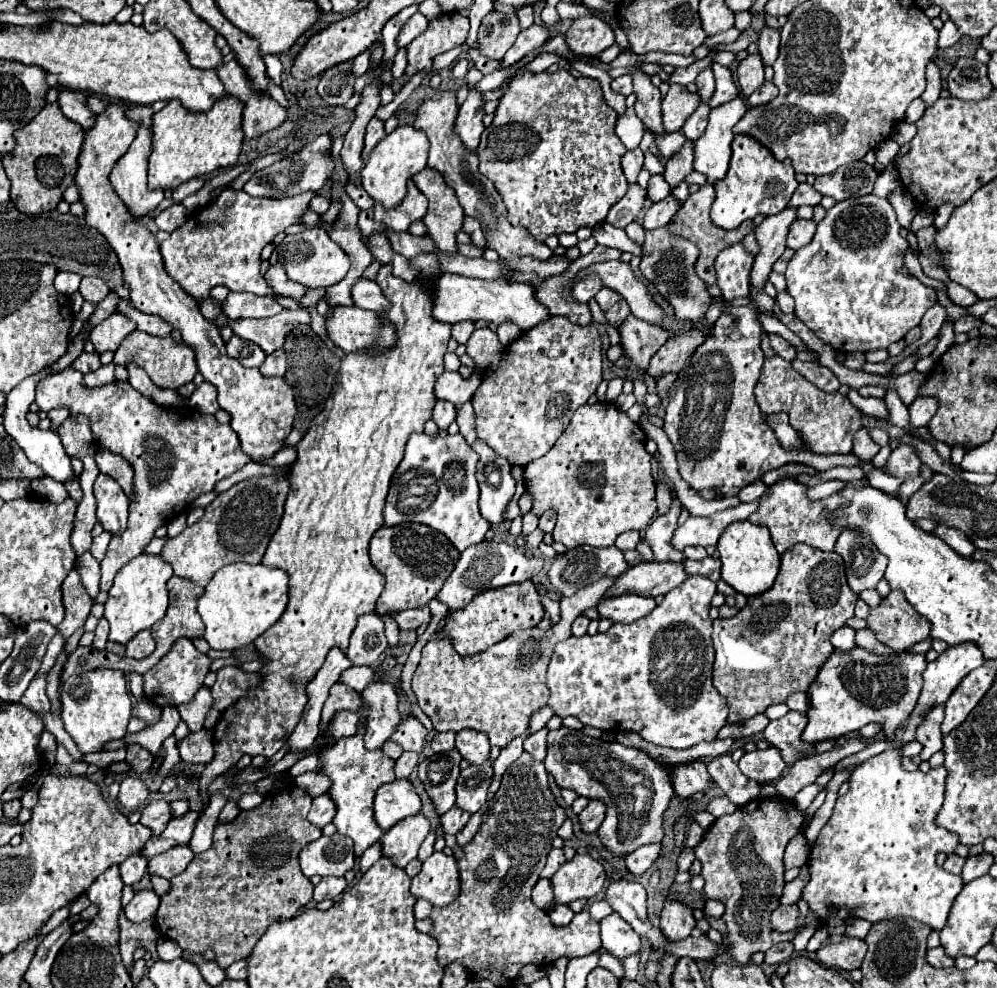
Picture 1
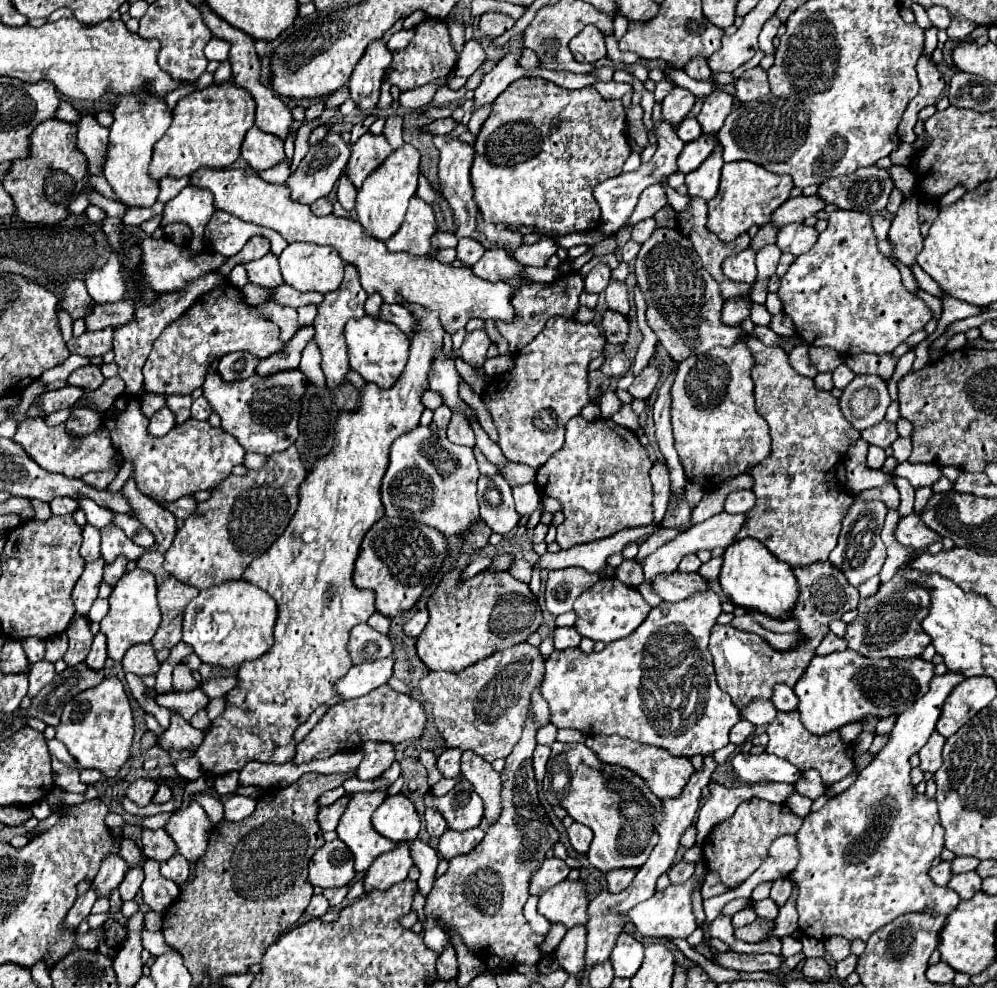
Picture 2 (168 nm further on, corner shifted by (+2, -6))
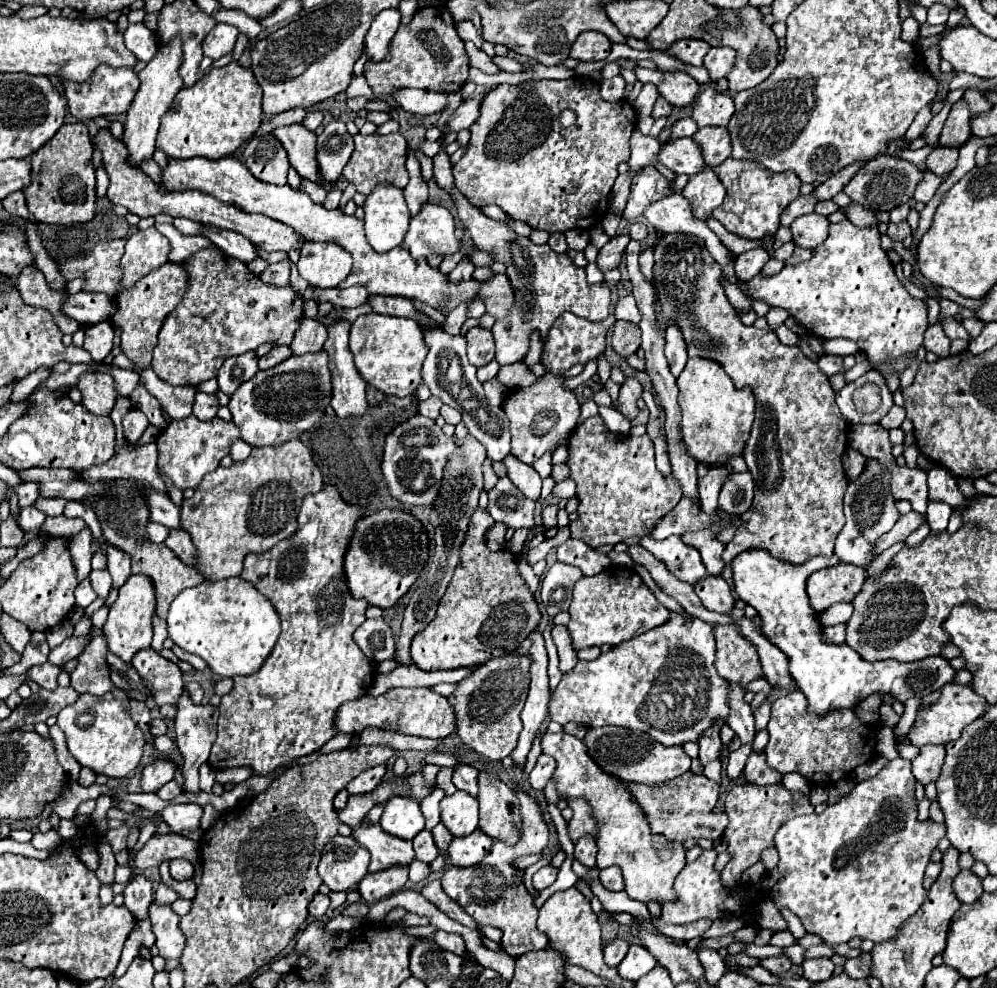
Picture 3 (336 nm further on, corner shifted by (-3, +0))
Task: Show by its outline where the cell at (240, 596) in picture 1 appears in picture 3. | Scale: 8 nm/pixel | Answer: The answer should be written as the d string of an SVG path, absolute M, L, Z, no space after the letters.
M242 577L208 581L180 591L168 613L170 639L188 653L200 655L222 677L256 673L280 635L280 617L270 599Z

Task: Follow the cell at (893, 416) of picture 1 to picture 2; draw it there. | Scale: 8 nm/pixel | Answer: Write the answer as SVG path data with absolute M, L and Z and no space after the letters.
M915 291L915 295L927 303L927 307L933 311L935 319L941 317L941 299L937 299L937 297L933 297L933 295L925 293L925 291Z

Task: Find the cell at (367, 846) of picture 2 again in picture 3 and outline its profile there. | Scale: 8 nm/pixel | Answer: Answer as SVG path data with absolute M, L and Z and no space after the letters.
M366 819L352 829L352 837L370 853L370 865L368 871L382 871L386 867L392 865L408 865L414 859L414 851L412 851L412 841L406 839L398 839L394 835L386 835L386 831L382 831L382 827L378 823L368 823Z

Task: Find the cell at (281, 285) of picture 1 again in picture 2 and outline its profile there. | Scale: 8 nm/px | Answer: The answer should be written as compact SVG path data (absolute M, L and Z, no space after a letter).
M267 253L265 257L261 257L257 261L245 263L249 281L255 285L261 285L261 287L269 287L269 289L283 285L283 277L281 277L277 267L279 267L277 257L273 253Z

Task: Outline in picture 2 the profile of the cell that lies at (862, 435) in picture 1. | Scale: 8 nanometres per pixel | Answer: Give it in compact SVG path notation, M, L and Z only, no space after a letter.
M869 445L869 453L867 453L867 465L871 469L881 469L885 463L885 451L881 447Z

